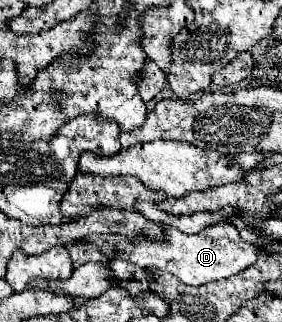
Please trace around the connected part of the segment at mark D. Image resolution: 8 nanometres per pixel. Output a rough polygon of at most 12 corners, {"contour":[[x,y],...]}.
{"contour":[[232,223],[166,241],[90,237],[108,259],[176,275],[192,287],[254,265],[258,247]]}

